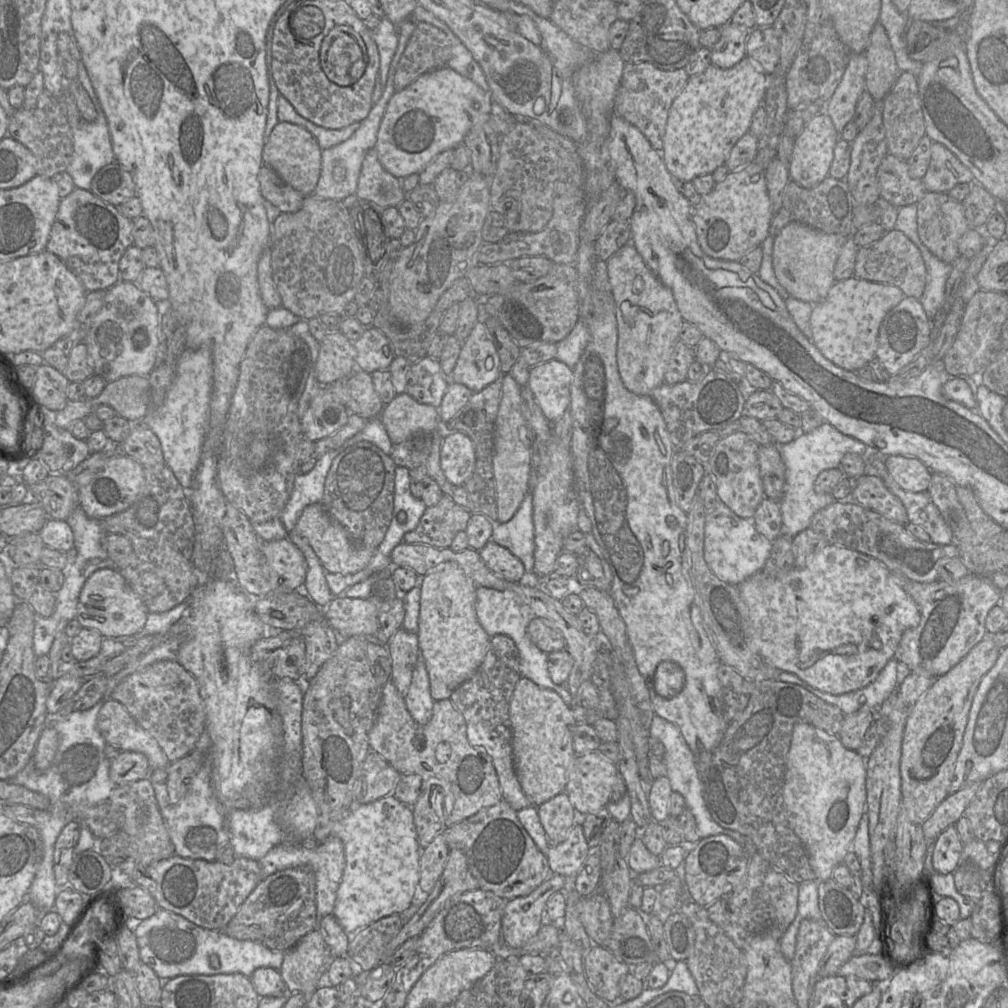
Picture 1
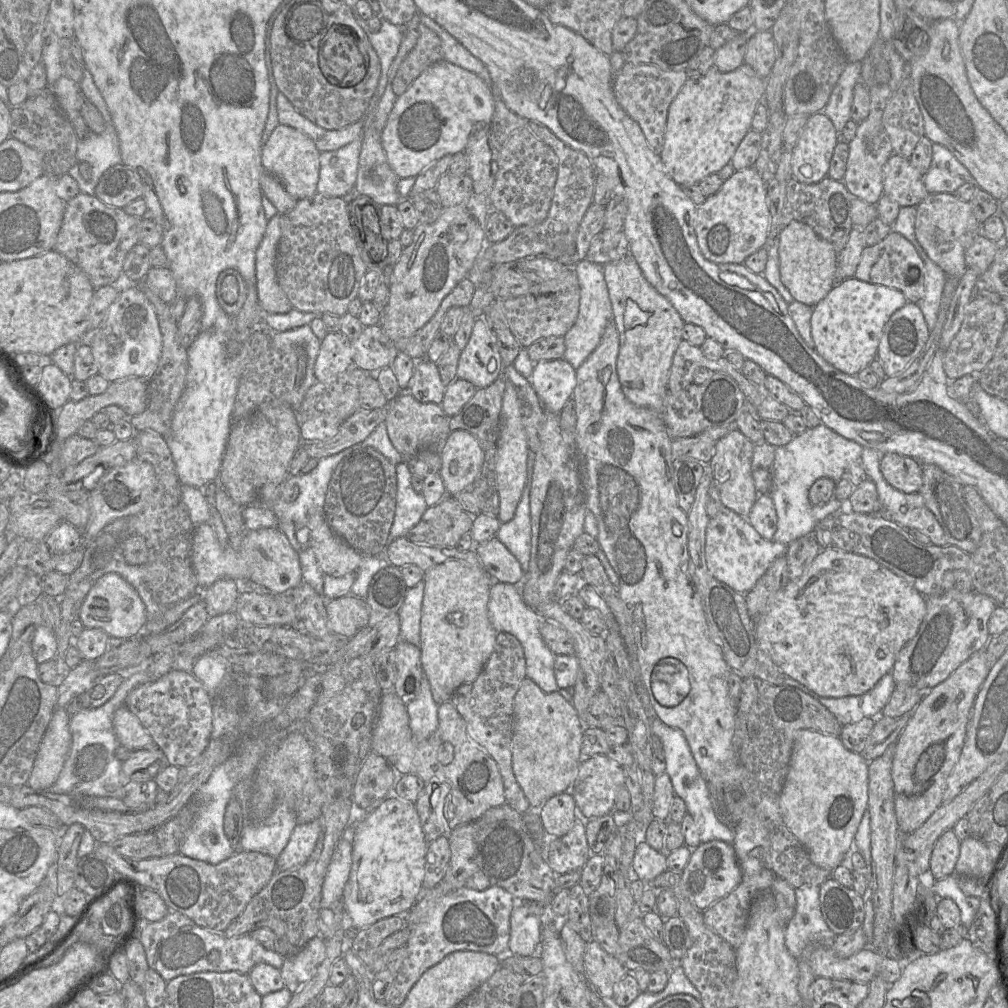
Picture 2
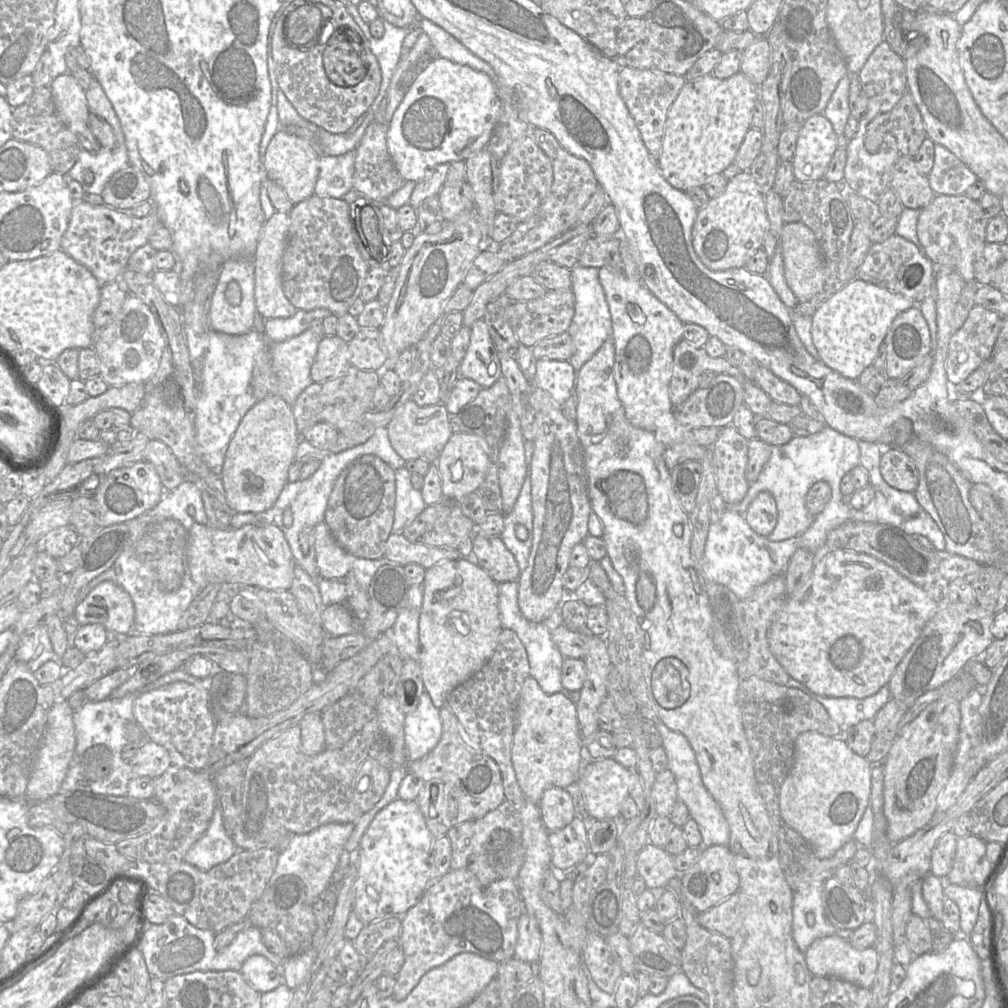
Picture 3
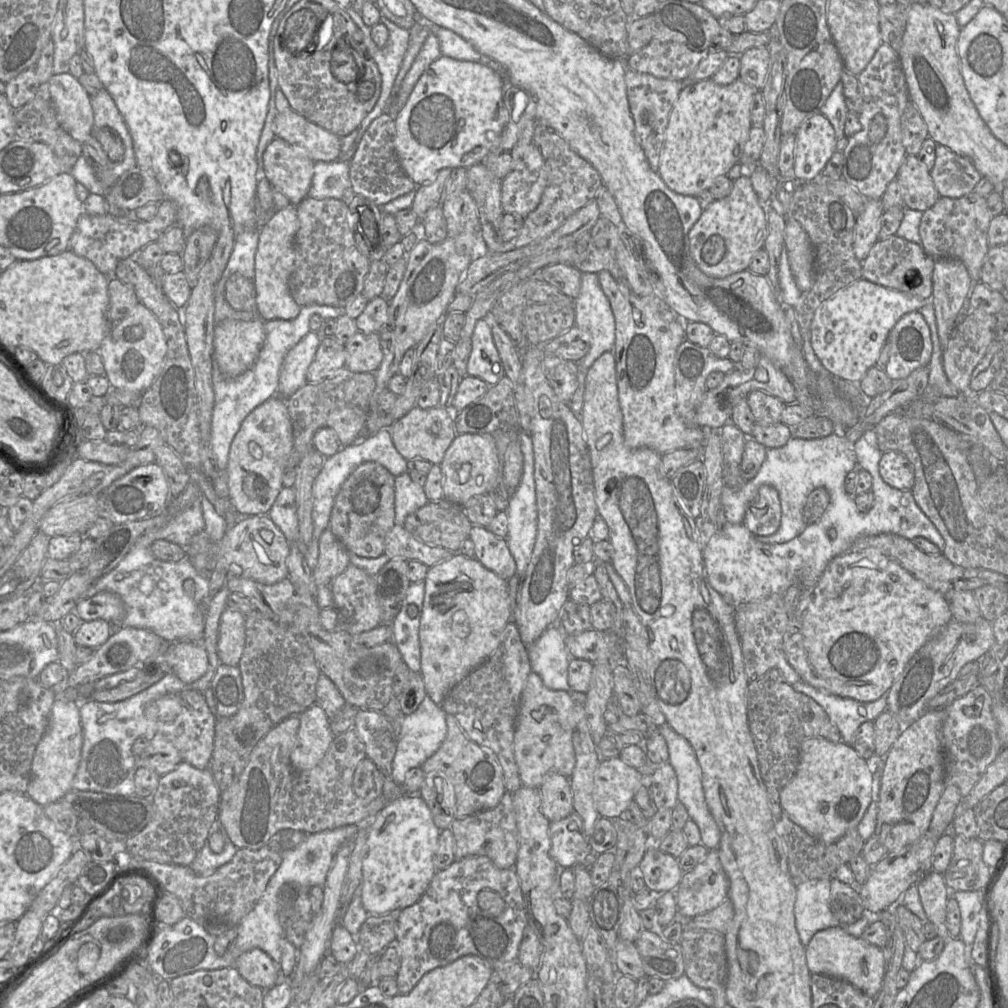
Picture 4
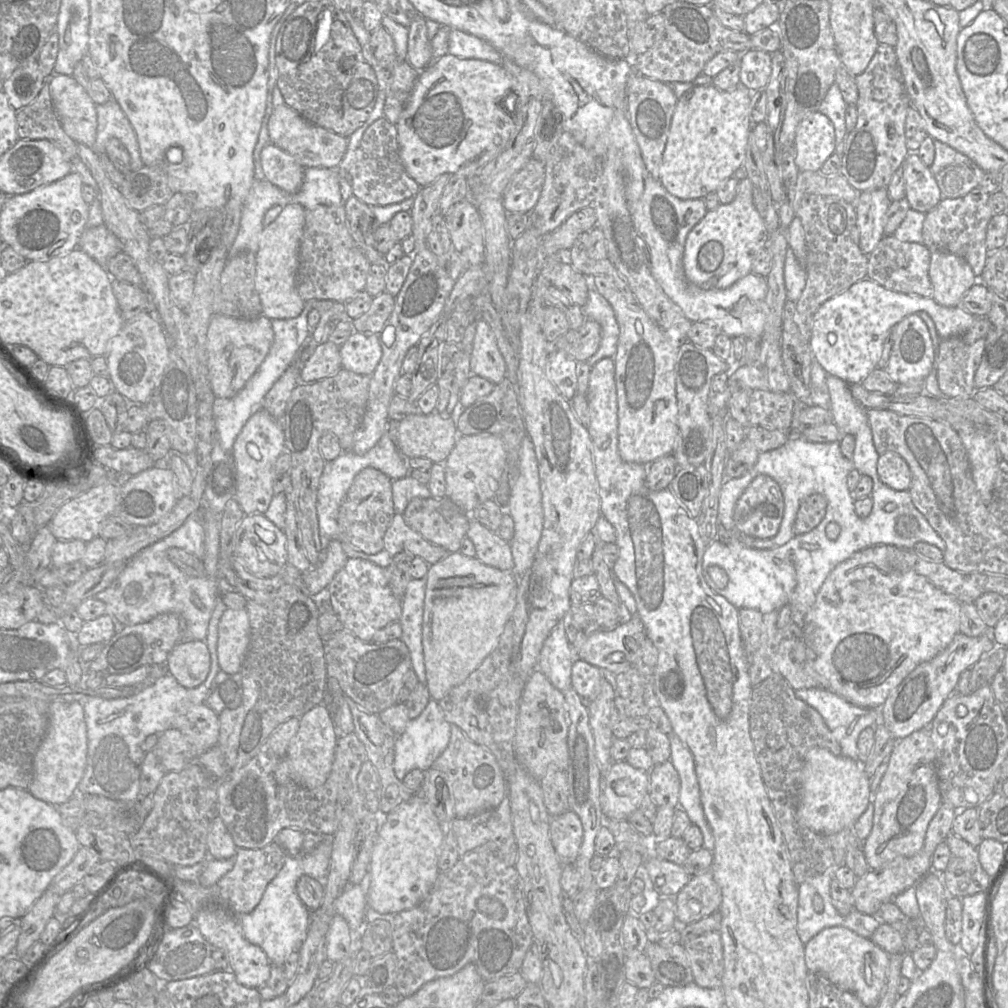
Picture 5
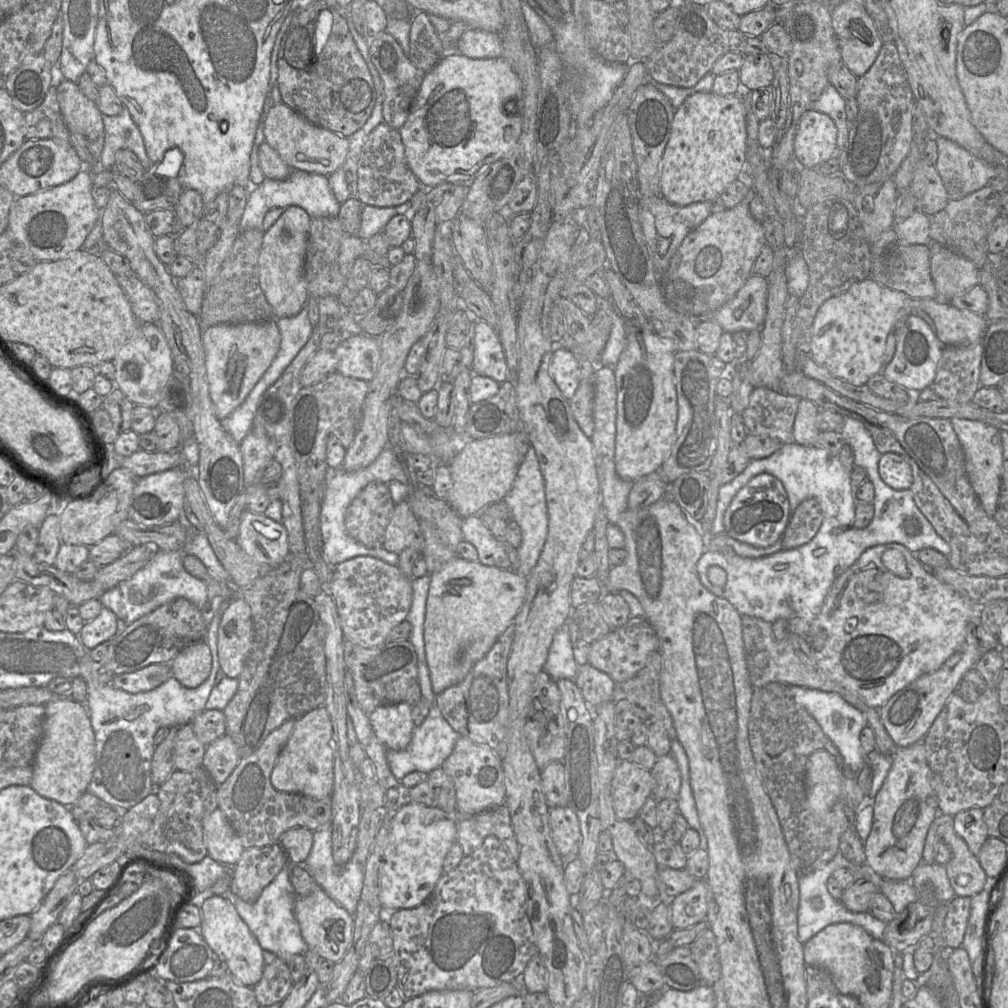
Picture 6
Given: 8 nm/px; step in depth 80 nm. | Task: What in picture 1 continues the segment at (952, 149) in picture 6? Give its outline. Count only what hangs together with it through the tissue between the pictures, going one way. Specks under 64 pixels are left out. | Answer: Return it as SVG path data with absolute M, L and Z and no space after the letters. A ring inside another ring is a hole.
M931 144L931 160L922 179L926 192L948 193L960 183L975 183L972 172L944 145Z

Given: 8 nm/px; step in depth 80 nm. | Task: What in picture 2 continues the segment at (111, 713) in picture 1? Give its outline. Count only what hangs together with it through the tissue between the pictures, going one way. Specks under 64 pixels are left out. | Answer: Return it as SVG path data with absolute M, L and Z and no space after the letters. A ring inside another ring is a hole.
M121 706L114 712L113 730L119 745L132 751L157 747L138 718L126 706Z

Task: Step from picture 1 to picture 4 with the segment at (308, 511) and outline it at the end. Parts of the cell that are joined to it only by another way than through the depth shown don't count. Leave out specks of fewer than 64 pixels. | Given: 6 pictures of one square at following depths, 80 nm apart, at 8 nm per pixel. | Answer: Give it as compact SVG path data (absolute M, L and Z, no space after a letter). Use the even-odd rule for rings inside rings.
M328 528L319 537L319 557L317 566L312 570L313 582L315 587L330 586L336 576L341 574L350 564L349 552L344 548L340 541L333 535Z

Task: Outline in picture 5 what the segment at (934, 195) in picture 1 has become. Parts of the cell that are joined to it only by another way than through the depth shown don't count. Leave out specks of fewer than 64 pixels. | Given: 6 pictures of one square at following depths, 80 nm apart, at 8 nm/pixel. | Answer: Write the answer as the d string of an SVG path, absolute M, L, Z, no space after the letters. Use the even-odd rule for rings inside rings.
M979 187L958 198L942 198L929 212L923 224L923 243L930 250L942 250L964 258L979 278L984 270L989 250L986 245L987 227L993 217L990 194Z

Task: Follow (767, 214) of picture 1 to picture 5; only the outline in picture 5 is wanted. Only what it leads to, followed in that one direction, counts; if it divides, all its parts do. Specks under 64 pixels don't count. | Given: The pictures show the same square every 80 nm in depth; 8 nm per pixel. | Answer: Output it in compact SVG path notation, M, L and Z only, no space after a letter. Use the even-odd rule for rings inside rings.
M749 178L739 181L732 202L709 210L689 232L683 255L684 273L695 286L709 289L726 289L751 273L755 256L768 245L770 234L764 218L753 202L753 183Z

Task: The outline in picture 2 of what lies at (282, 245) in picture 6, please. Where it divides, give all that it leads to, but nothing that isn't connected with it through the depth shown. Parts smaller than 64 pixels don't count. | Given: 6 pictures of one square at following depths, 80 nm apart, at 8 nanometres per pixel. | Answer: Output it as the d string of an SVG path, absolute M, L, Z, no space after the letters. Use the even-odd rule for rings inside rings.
M281 214L267 222L267 227L256 251L256 288L259 304L267 314L283 314L294 309L281 289L276 274L276 253L281 237Z

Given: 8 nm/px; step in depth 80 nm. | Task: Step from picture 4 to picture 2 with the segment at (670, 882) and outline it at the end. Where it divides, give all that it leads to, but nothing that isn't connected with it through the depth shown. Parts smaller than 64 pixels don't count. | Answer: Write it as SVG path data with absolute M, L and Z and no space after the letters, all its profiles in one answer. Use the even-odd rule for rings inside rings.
M645 841L636 844L632 874L649 886L661 873L668 870L666 853L656 851Z

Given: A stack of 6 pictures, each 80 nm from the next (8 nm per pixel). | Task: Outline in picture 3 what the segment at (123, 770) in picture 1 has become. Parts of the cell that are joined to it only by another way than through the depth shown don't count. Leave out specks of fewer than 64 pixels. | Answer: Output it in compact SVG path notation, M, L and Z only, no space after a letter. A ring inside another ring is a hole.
M151 740L146 742L127 762L133 777L147 776L153 779L162 775L172 765L167 750Z

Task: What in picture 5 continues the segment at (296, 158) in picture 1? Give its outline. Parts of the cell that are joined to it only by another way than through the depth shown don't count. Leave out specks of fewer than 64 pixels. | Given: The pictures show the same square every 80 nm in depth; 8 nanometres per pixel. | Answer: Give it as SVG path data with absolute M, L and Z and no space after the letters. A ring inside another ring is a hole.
M268 143L260 153L260 160L266 180L288 193L296 193L300 190L305 168L291 155Z

